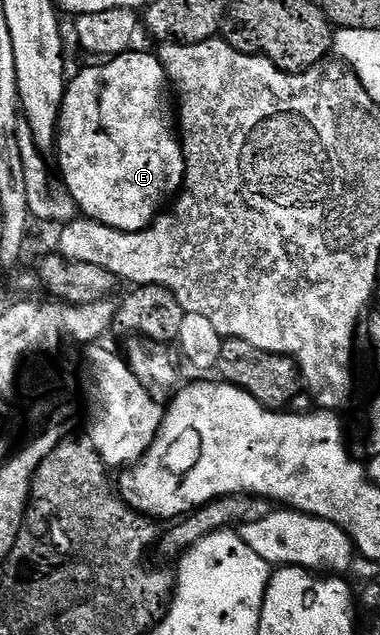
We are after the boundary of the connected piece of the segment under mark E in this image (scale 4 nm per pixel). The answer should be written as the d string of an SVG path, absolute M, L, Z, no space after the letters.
M129 50L123 52L123 54L107 59L105 62L98 62L95 68L84 69L75 80L73 77L67 83L64 102L62 103L62 113L58 119L57 156L58 168L62 171L61 181L69 189L78 206L78 211L83 217L97 220L98 223L121 232L142 232L158 219L164 208L162 203L166 199L169 201L171 198L177 197L186 178L186 163L182 153L180 132L176 127L176 108L172 103L172 92L168 87L166 71L153 51L136 52L136 50Z

